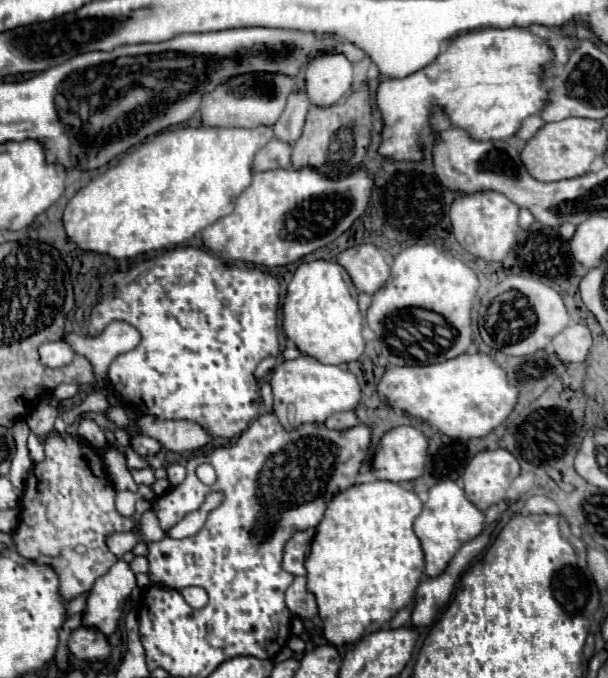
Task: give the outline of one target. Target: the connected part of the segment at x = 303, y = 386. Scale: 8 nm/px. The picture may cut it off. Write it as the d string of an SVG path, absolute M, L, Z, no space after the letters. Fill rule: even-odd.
M310 355L280 363L272 371L270 385L274 393L274 413L288 431L302 423L324 423L332 413L356 409L362 399L358 379L352 371L340 365L324 365Z

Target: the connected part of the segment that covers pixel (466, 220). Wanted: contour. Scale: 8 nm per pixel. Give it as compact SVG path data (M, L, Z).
M480 191L480 193L456 197L450 207L450 221L456 241L466 251L486 261L502 261L512 249L512 245L516 243L516 235L520 231L518 213L520 207L508 201L508 197L502 197L500 193L494 191Z

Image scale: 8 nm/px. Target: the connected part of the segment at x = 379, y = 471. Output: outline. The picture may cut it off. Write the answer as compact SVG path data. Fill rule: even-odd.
M410 425L388 431L374 455L374 473L386 481L414 481L424 473L428 457L426 435Z

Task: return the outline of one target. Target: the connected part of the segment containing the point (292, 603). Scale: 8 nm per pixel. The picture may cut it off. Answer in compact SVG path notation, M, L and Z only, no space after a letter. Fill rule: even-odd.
M296 577L294 583L286 591L286 605L292 615L300 619L310 619L318 613L318 605L314 595L306 589L306 577Z

